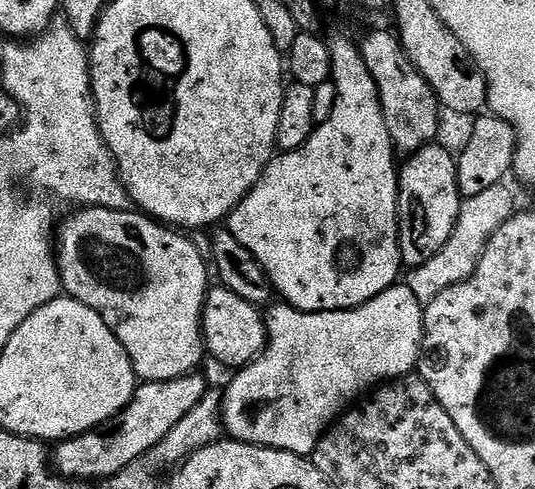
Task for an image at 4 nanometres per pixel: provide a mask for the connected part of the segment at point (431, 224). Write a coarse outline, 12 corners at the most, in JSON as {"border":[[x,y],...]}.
{"border":[[427,144],[399,173],[403,267],[445,243],[461,202],[457,162]]}

